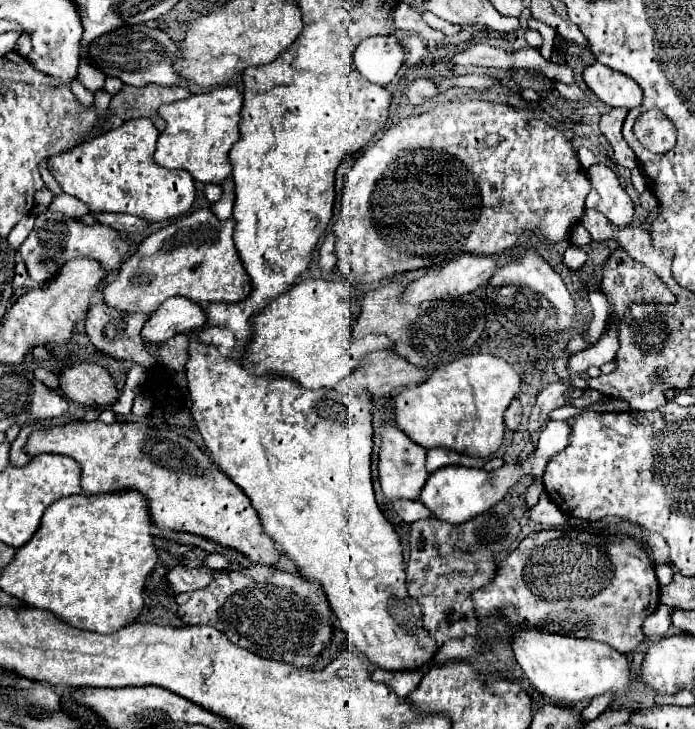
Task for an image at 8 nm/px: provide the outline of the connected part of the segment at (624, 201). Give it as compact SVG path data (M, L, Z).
M593 164L587 170L591 192L585 206L607 216L607 220L619 228L625 228L633 220L633 202L621 188L615 172L605 164Z

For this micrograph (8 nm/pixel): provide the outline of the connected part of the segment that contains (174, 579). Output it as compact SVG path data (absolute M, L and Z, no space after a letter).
M178 565L167 574L167 580L171 584L171 590L175 594L179 592L191 592L191 590L199 590L201 586L207 586L213 578L211 568L187 568L187 566Z

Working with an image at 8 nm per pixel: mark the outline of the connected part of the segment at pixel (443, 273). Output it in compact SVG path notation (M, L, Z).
M463 254L459 256L457 260L445 264L443 268L439 270L431 270L429 274L421 276L419 280L411 282L403 294L405 302L409 304L421 304L425 300L435 300L435 298L443 298L447 294L455 294L455 296L461 296L461 294L467 294L467 292L473 292L477 290L479 286L487 284L487 280L491 280L491 274L495 274L497 270L497 262L493 256L471 256L471 254Z

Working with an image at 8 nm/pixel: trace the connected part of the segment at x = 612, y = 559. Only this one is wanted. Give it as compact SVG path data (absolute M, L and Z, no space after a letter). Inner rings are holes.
M557 528L531 532L527 538L523 538L519 546L497 564L495 578L487 586L475 590L471 600L475 602L475 616L481 622L483 634L491 640L491 652L503 662L513 660L511 636L513 630L519 628L537 628L563 636L589 638L605 642L621 654L629 654L635 652L645 640L643 622L659 606L659 582L655 568L639 540L627 536L607 538L583 530ZM571 542L579 542L579 550L569 550ZM501 618L505 620L505 638L501 638L495 630L495 624Z

